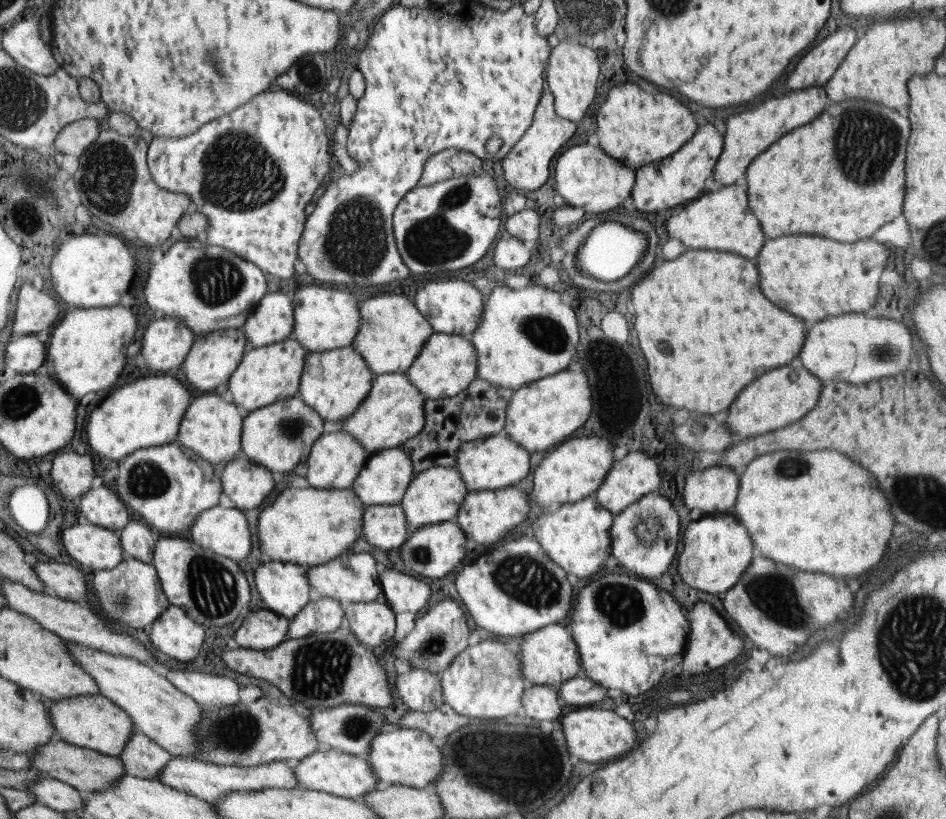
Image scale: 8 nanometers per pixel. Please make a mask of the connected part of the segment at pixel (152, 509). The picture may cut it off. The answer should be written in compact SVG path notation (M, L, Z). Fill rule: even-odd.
M178 440L166 446L154 446L134 451L120 462L116 490L125 503L135 510L137 518L152 530L179 532L191 527L205 510L212 509L220 500L222 482L214 474L215 464L197 455ZM170 472L170 486L168 486Z

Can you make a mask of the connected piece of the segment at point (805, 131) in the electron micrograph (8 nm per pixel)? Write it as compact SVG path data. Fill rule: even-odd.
M842 100L826 110L810 124L791 130L784 138L774 142L760 156L754 157L746 171L747 197L751 211L760 221L767 239L788 234L823 236L838 242L856 242L871 236L886 222L902 212L904 202L904 158L906 142L910 136L908 118L898 112L868 100ZM790 198L800 198L800 204L792 204ZM790 210L796 218L786 220Z

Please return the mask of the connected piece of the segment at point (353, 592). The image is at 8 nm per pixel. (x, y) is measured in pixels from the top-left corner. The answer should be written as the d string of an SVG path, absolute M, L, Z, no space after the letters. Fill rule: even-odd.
M349 551L330 562L309 567L307 570L308 582L321 597L338 600L341 604L368 603L381 599L382 588L379 574L376 571L376 562L370 554L354 554Z

